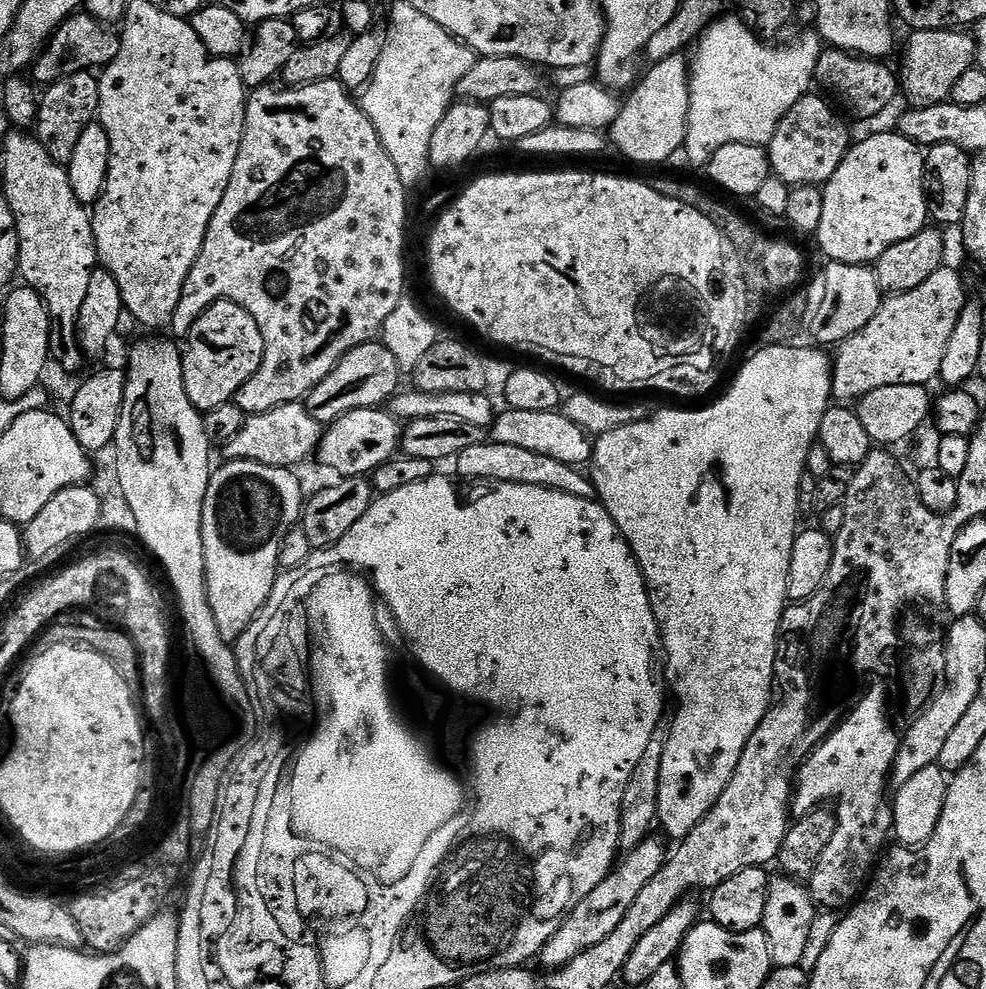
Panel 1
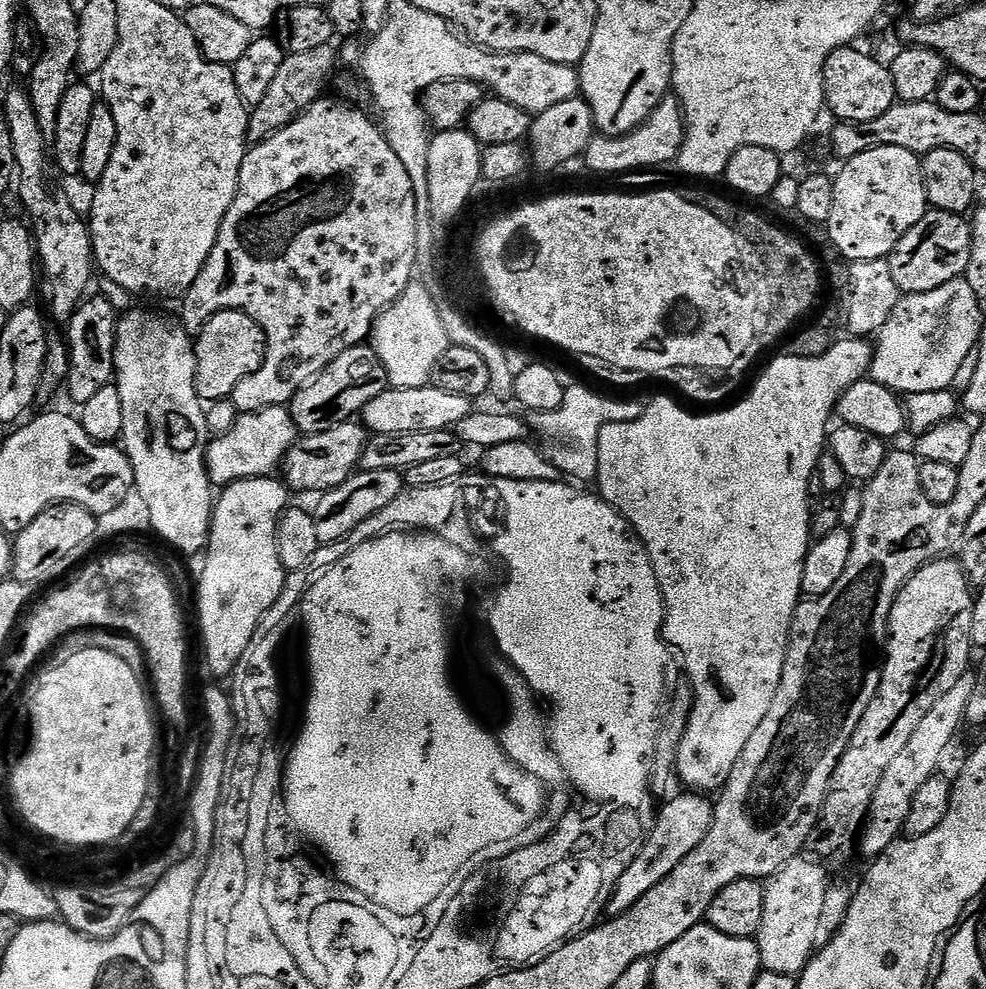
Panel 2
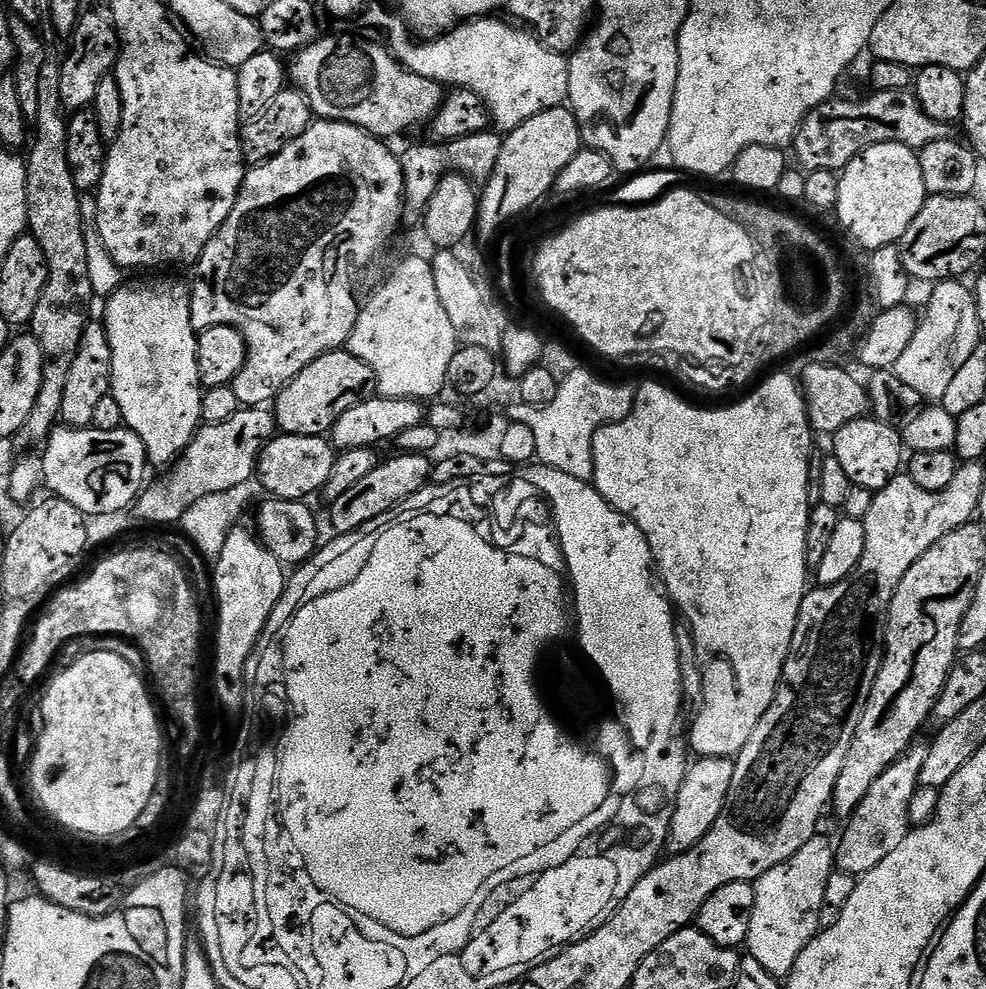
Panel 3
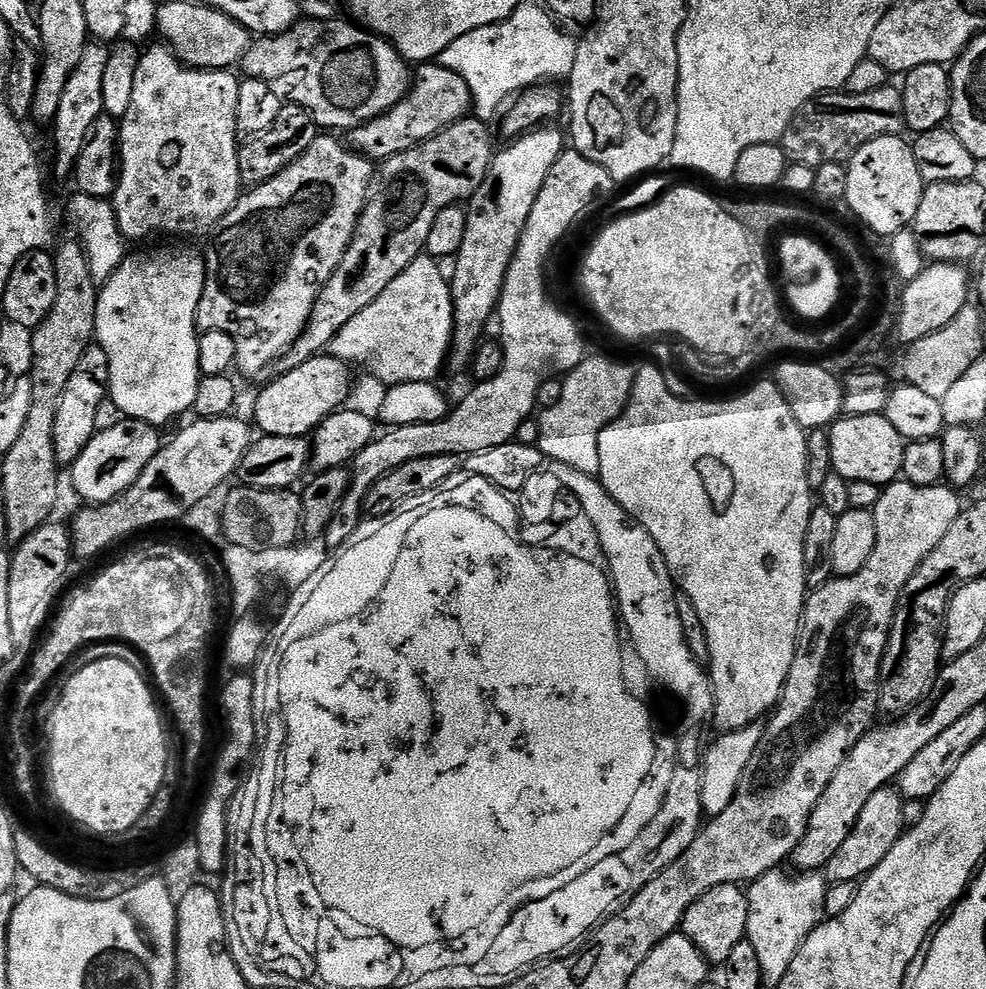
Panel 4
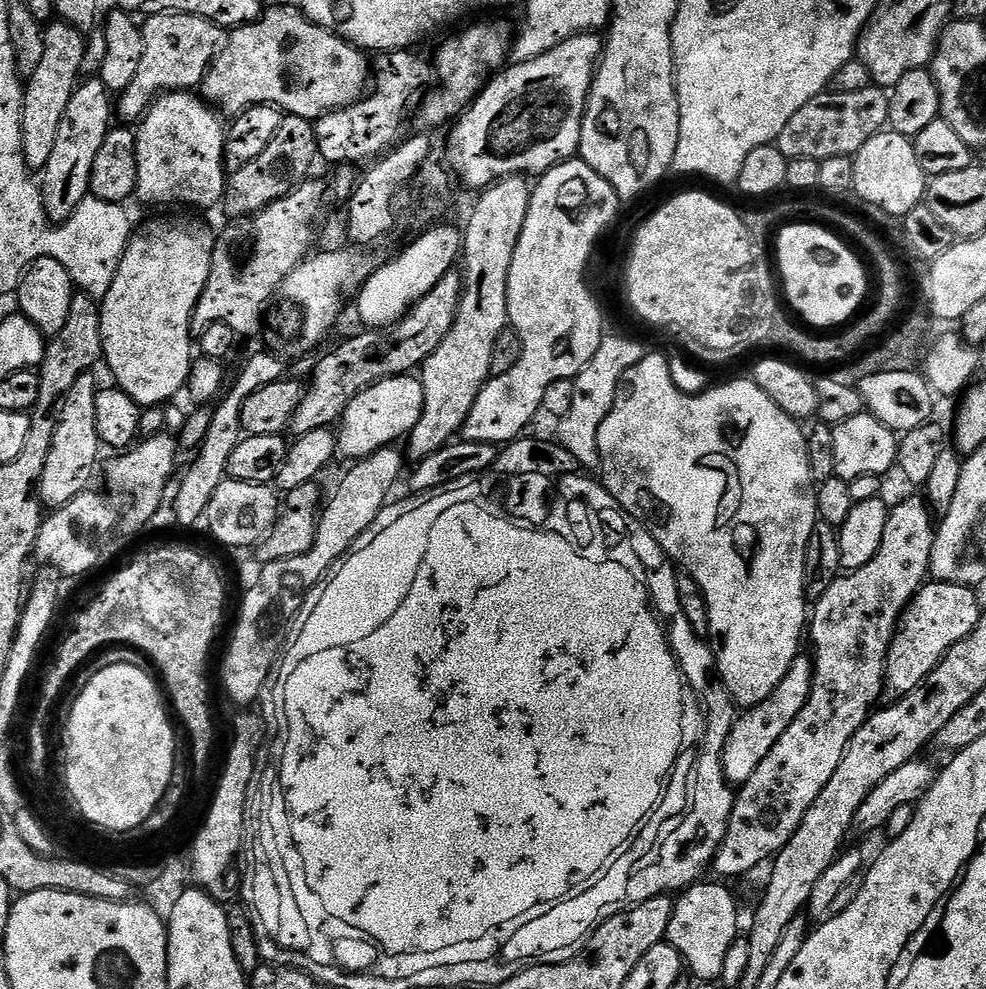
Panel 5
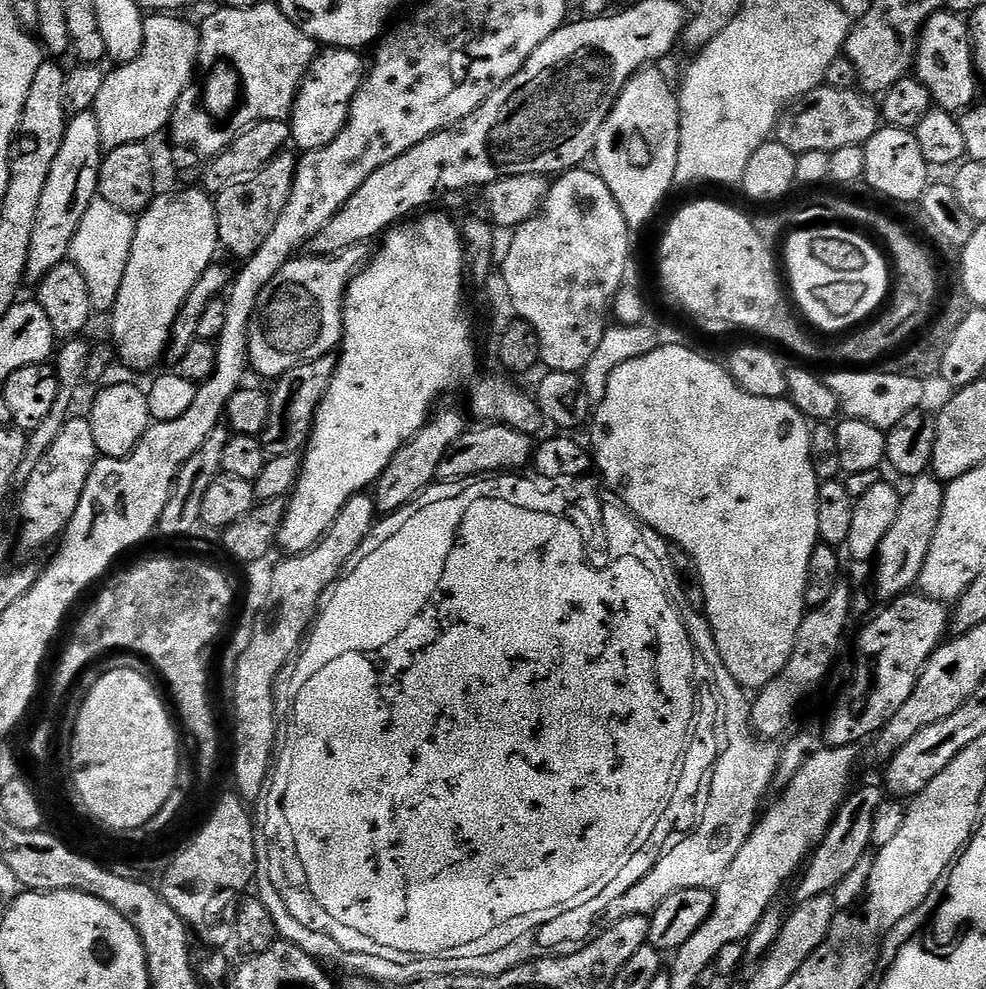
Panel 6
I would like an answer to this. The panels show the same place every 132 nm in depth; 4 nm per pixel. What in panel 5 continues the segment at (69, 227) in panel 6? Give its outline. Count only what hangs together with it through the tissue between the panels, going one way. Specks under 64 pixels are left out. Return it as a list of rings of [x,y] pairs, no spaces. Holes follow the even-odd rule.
[[[88,78],[77,84],[66,106],[62,126],[58,126],[58,142],[54,142],[50,162],[46,162],[42,170],[44,184],[42,180],[39,185],[42,210],[53,225],[65,224],[74,210],[78,210],[78,206],[82,206],[84,199],[89,196],[90,170],[94,170],[94,158],[110,131],[112,116],[114,120],[113,97],[99,78]]]

